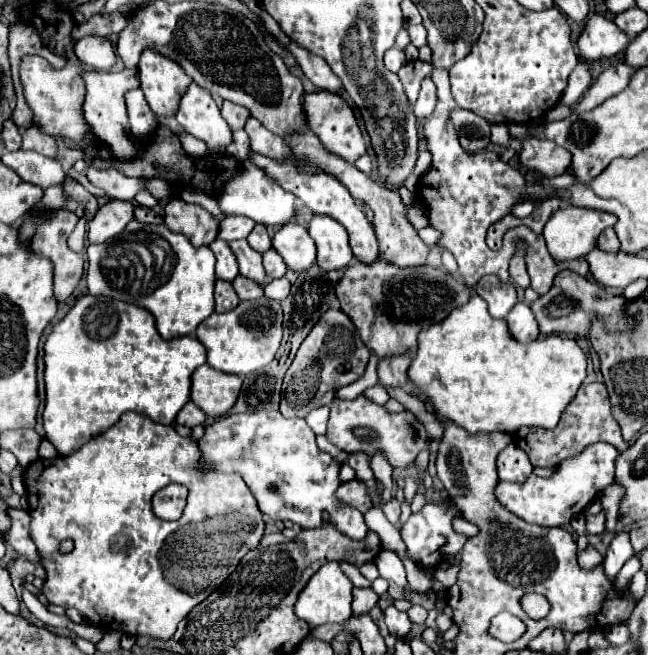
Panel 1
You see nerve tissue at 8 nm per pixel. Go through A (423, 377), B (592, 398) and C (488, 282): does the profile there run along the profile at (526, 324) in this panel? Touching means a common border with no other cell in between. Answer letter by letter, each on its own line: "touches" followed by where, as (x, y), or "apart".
A: touches (515, 338)
B: apart
C: touches (511, 309)

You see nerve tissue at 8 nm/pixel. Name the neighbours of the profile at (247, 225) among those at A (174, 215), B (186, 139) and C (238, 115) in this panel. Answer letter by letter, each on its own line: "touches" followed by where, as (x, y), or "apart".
A: touches (218, 229)
B: apart
C: apart

